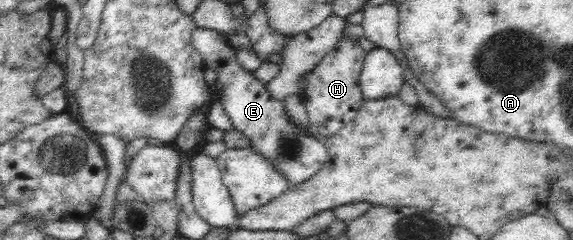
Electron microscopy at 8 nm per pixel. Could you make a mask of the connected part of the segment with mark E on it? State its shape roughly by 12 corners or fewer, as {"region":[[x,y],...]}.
{"region":[[194,27],[214,98],[291,184],[328,160],[286,121],[282,100],[238,64],[224,35]]}

